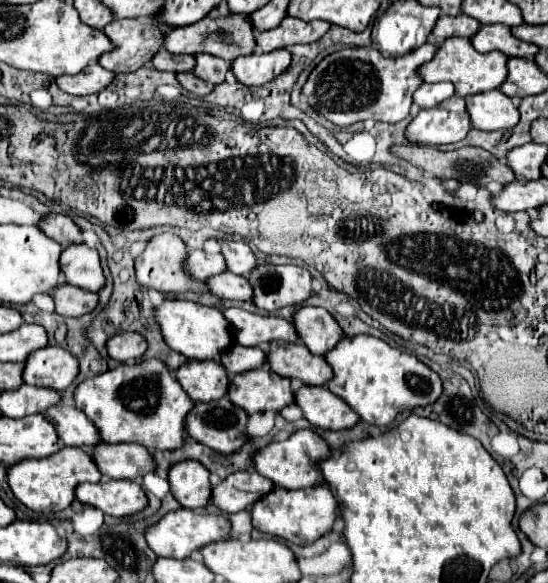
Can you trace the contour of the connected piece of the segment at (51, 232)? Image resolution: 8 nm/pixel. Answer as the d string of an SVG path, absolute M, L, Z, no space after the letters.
M50 212L40 224L38 228L52 240L56 240L58 244L62 244L64 248L70 246L70 244L78 244L82 242L82 236L80 236L80 228L70 220L70 216L66 214L56 214L56 212Z

